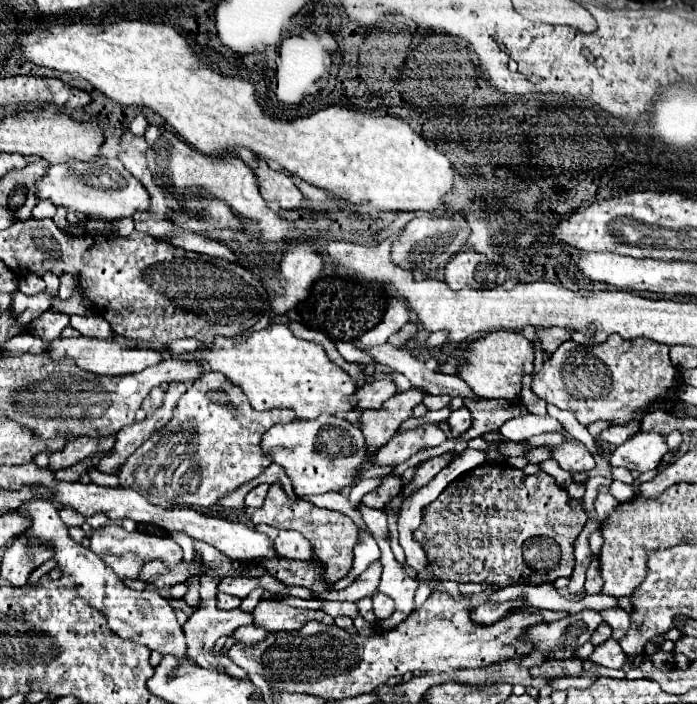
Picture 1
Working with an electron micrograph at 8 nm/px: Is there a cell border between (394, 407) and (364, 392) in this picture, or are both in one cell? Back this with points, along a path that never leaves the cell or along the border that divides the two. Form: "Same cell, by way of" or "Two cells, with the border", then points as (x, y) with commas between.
Two cells, with the border (362, 412), (368, 409), (379, 409), (390, 397), (393, 397), (399, 391)

